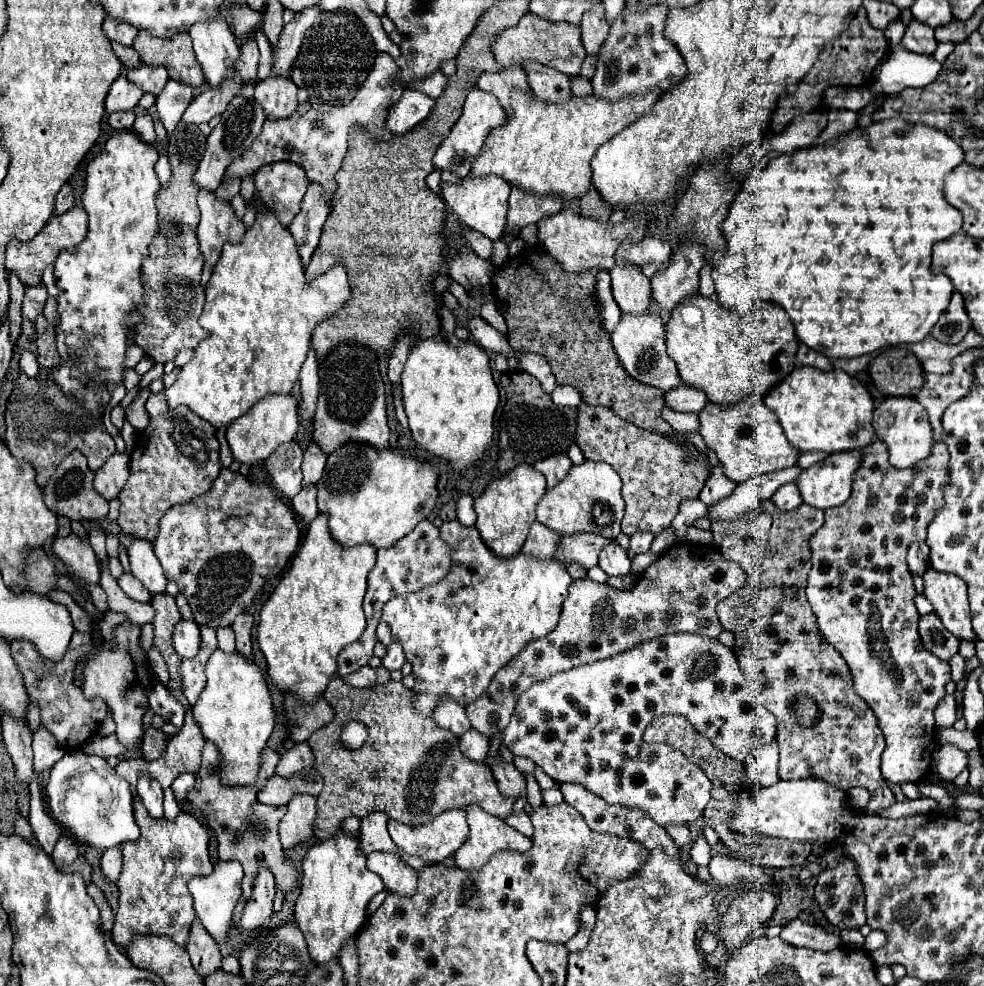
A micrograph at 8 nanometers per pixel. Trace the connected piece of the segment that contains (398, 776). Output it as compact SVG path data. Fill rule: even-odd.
M334 676L324 698L336 716L308 738L314 752L314 768L324 778L314 820L314 836L318 840L334 836L344 818L364 818L366 812L374 810L412 826L426 824L448 808L466 808L468 804L478 804L500 818L512 812L516 800L498 792L492 770L484 762L466 758L452 732L438 728L428 716L418 716L414 712L414 692L404 688L402 682L390 680L374 688L354 688ZM346 720L360 720L368 726L368 740L360 750L346 750L338 740Z

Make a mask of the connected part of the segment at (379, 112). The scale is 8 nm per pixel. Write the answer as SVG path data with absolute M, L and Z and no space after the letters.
M380 52L377 54L374 68L370 70L370 76L366 78L366 84L356 92L356 96L347 104L334 106L328 112L320 112L310 108L310 112L306 114L298 114L295 112L292 116L288 116L286 120L276 120L268 126L268 120L262 128L262 132L258 134L258 138L254 140L254 144L250 146L250 150L246 150L238 160L234 160L234 164L228 166L226 176L248 176L252 172L258 170L258 166L264 166L268 162L276 162L276 160L290 160L294 164L300 164L306 170L306 176L310 180L316 180L322 184L328 200L332 200L334 190L336 190L336 182L334 182L334 174L340 170L340 164L346 156L348 150L348 130L354 124L360 124L364 128L368 128L376 138L388 140L390 132L384 126L384 118L386 112L392 104L396 104L396 100L400 98L404 86L398 80L398 66L392 60L390 54Z

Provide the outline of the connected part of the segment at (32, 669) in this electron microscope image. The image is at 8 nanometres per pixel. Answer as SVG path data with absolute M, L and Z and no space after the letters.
M52 590L46 594L50 600L62 604L68 608L70 616L72 616L72 624L74 624L74 636L70 640L70 646L64 654L64 658L60 662L54 662L52 666L46 666L42 656L38 654L36 648L32 648L32 644L28 644L28 640L14 640L14 644L10 644L12 648L12 656L18 662L18 668L22 670L24 676L24 684L30 696L30 702L38 704L40 708L40 718L42 718L42 726L54 734L54 738L58 740L60 746L64 748L80 748L84 742L88 742L102 718L106 716L106 704L102 700L86 700L82 694L82 688L74 686L74 670L76 670L76 662L82 660L90 650L92 650L92 636L90 636L90 618L88 614L70 598L70 594L62 592L62 590Z

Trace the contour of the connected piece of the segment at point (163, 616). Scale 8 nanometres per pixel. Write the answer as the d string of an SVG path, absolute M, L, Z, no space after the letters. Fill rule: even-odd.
M168 594L162 596L154 596L152 598L152 608L156 610L156 616L152 620L154 624L154 644L158 646L158 650L162 652L166 664L168 664L168 672L170 672L170 686L180 690L180 674L178 674L178 662L180 656L174 652L172 648L172 630L176 626L176 622L182 620L180 610L176 606L176 600Z

